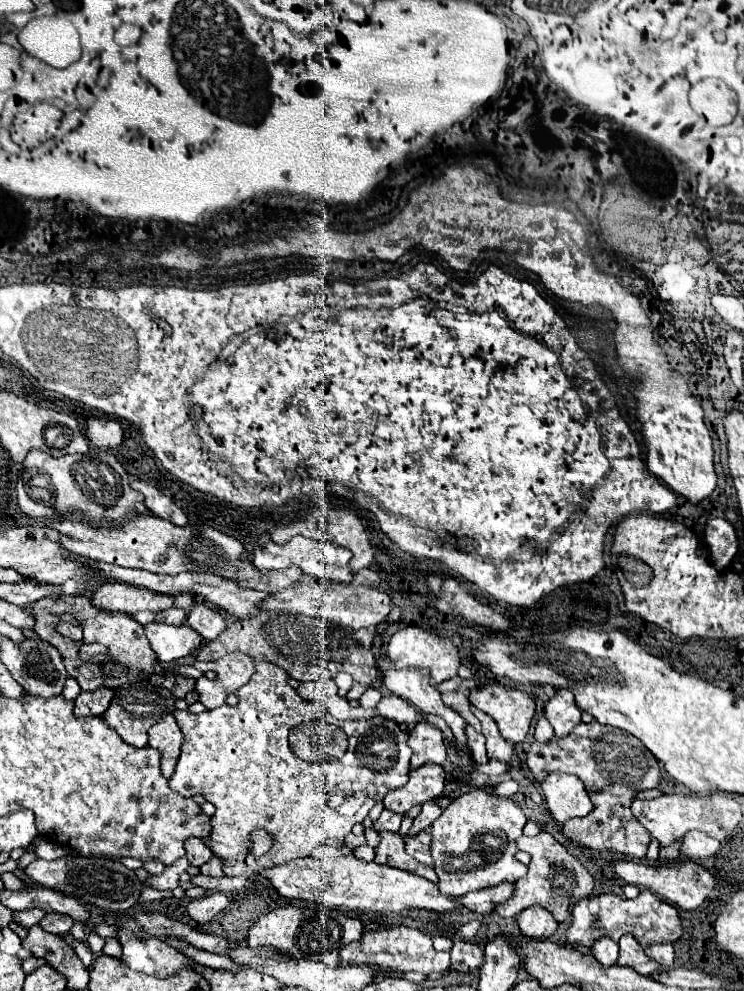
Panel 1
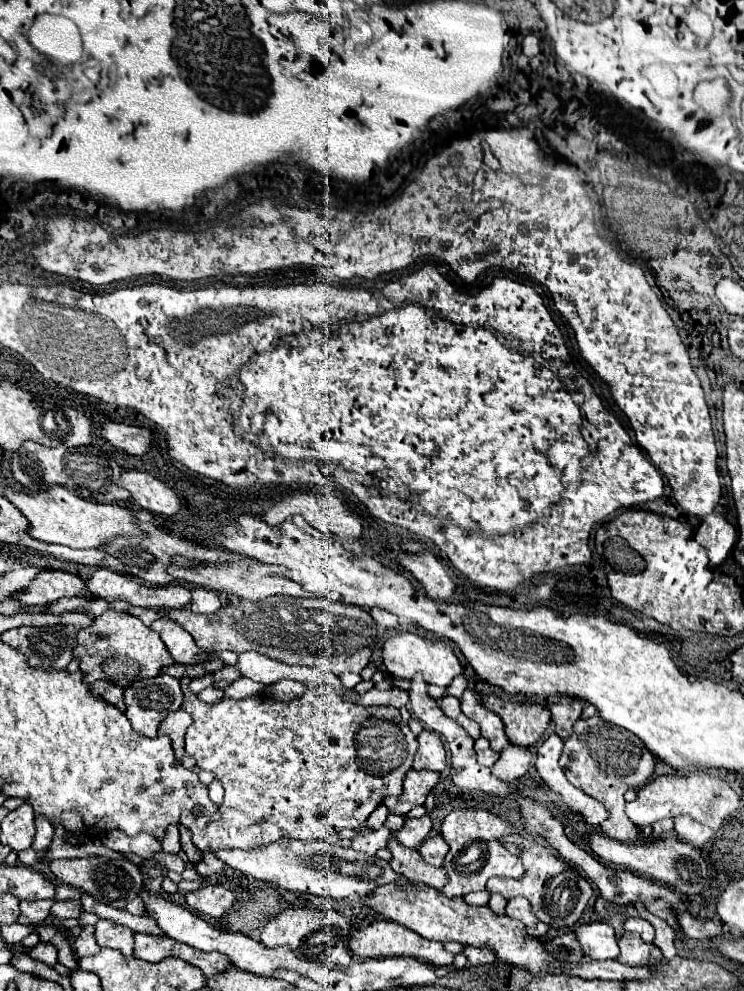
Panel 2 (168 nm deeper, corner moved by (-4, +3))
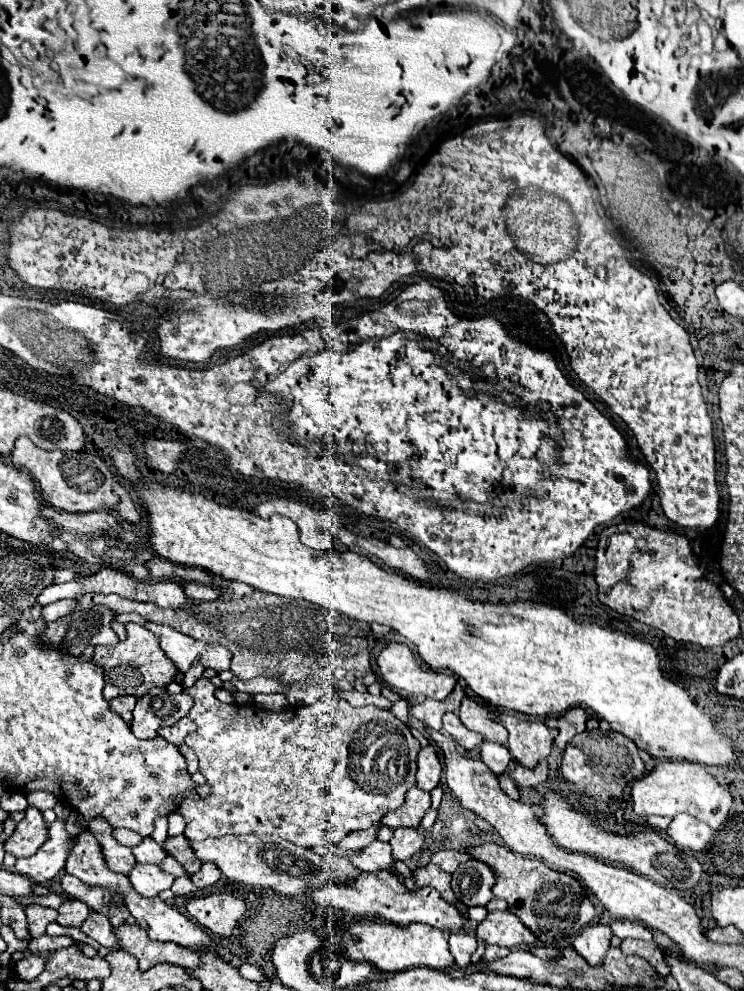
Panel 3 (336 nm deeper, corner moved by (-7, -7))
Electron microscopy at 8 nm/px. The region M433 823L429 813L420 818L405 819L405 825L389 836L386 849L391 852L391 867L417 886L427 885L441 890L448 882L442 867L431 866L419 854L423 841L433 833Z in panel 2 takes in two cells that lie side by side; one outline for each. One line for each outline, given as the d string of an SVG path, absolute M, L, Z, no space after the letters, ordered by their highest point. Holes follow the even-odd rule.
M429 813L420 818L405 819L405 825L393 835L399 839L399 843L407 848L418 849L422 846L423 841L433 833L433 823Z
M390 835L386 849L391 852L391 867L417 886L427 885L441 890L448 882L446 871L442 867L431 866L419 854L419 849L407 848L399 843L395 835Z

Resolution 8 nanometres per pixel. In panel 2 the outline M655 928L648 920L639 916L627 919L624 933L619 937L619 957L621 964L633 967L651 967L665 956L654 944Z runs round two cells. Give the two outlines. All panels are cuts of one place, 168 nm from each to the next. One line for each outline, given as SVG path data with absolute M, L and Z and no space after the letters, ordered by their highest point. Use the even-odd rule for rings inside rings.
M632 916L627 919L624 925L624 932L634 932L635 934L639 934L643 942L648 942L649 944L654 943L656 936L653 925L651 925L648 920L644 920L639 916Z
M624 932L619 937L618 946L620 953L616 959L626 966L651 967L665 956L654 943L643 942L634 932Z

